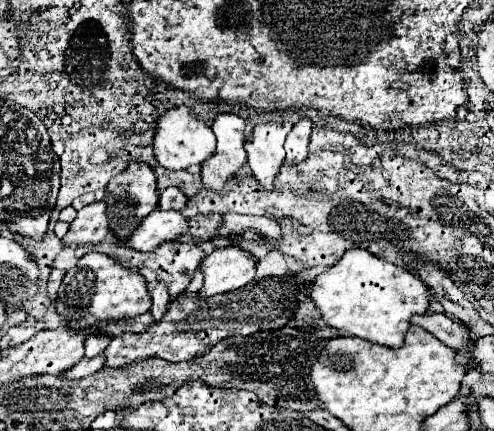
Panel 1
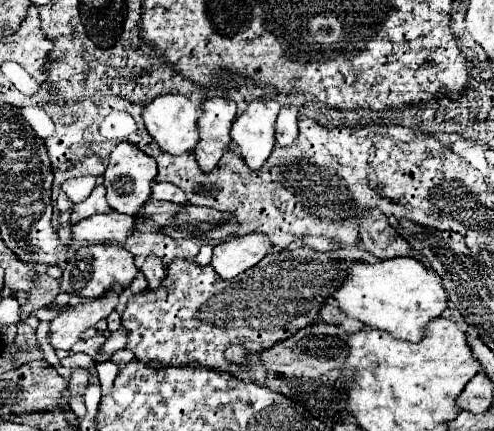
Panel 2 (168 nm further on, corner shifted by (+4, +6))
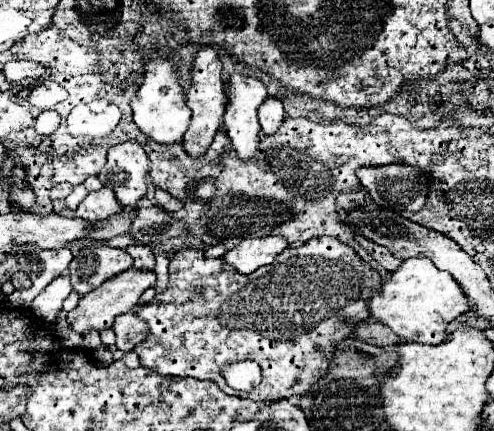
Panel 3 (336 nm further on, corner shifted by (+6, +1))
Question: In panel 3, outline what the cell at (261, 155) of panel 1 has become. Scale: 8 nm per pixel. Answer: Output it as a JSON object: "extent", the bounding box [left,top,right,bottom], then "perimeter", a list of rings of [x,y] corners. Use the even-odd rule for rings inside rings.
{"extent":[223,74,267,160],"perimeter":[[[233,74],[225,86],[229,106],[225,106],[223,124],[237,154],[245,160],[257,154],[261,126],[257,122],[257,108],[267,98],[265,84],[247,74]]]}

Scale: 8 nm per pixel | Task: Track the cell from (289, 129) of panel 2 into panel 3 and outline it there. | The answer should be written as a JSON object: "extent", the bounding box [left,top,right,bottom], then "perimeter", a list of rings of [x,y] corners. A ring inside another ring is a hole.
{"extent":[257,98,285,134],"perimeter":[[[267,98],[263,104],[261,104],[261,110],[257,114],[259,122],[261,122],[261,130],[265,134],[275,134],[277,128],[283,124],[283,118],[285,118],[285,110],[283,110],[283,104],[275,98]]]}

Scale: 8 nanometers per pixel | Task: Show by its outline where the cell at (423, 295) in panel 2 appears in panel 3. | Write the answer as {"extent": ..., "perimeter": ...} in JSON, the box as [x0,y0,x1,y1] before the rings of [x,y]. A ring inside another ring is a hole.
{"extent":[369,258,473,344],"perimeter":[[[409,258],[391,274],[391,280],[383,282],[379,292],[373,292],[369,308],[375,322],[387,324],[403,340],[441,344],[447,338],[447,324],[469,312],[473,302],[461,292],[455,278],[449,272],[441,272],[429,258]]]}

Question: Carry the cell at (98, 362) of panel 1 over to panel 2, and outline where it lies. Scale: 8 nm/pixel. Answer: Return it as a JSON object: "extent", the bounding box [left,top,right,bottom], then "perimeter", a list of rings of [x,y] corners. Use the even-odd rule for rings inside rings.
{"extent":[99,327,127,355],"perimeter":[[[121,327],[119,331],[115,331],[115,333],[111,333],[111,335],[107,337],[107,341],[105,341],[103,347],[99,349],[99,353],[101,353],[101,355],[103,355],[103,353],[115,353],[115,351],[123,349],[125,343],[127,343],[127,331]]]}

